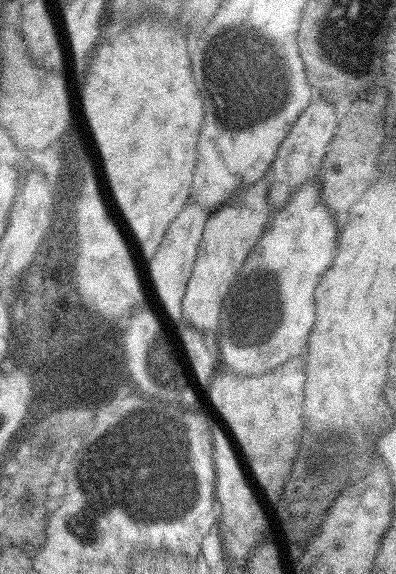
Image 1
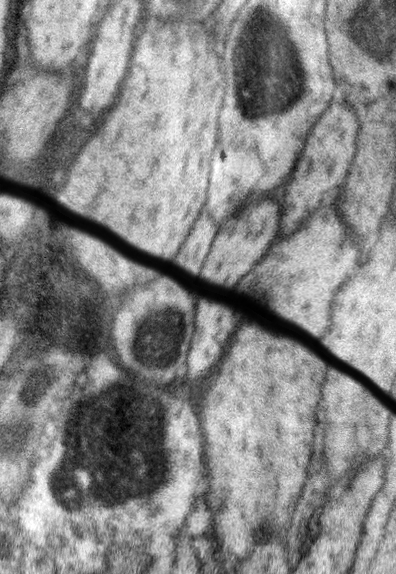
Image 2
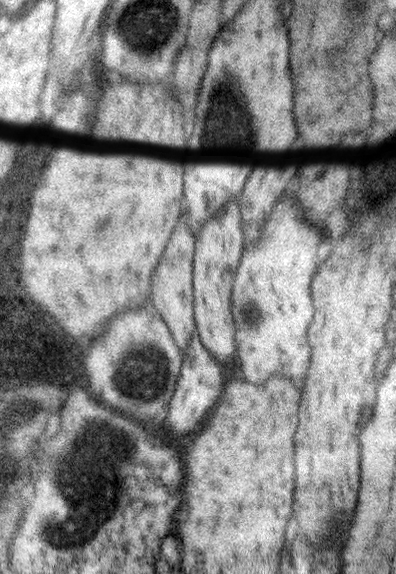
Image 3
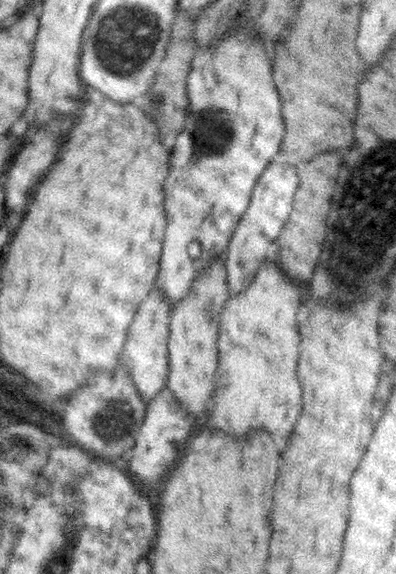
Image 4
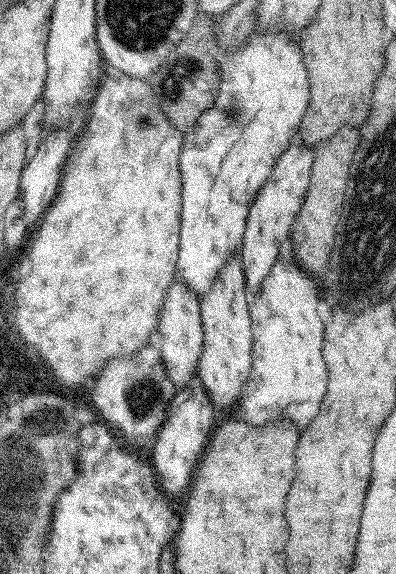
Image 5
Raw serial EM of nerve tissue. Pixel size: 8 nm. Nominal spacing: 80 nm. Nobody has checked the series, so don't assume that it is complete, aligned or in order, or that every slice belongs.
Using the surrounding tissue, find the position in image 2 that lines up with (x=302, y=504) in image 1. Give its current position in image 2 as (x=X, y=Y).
(x=319, y=461)

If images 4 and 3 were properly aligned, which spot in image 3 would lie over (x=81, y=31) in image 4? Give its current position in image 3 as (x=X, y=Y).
(x=102, y=23)

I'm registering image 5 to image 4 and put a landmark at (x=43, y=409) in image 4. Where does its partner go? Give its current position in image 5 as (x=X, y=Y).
(x=63, y=377)

